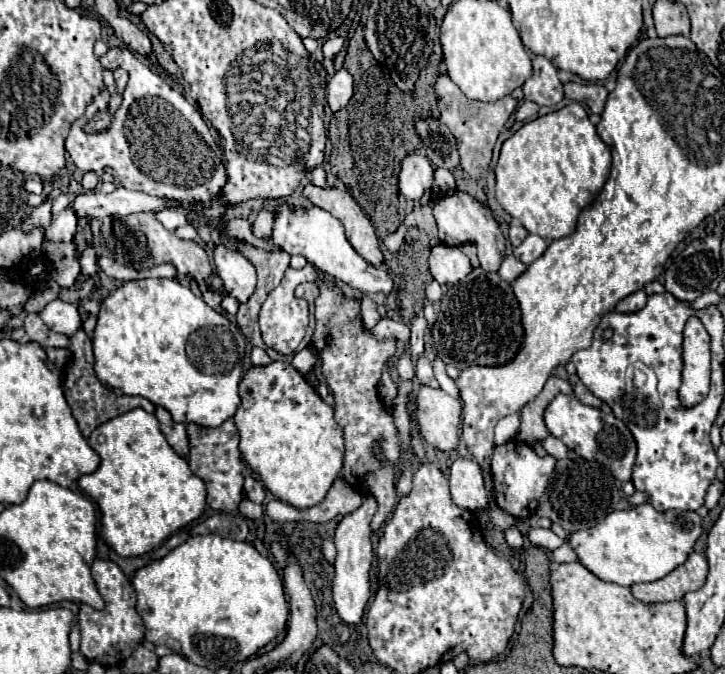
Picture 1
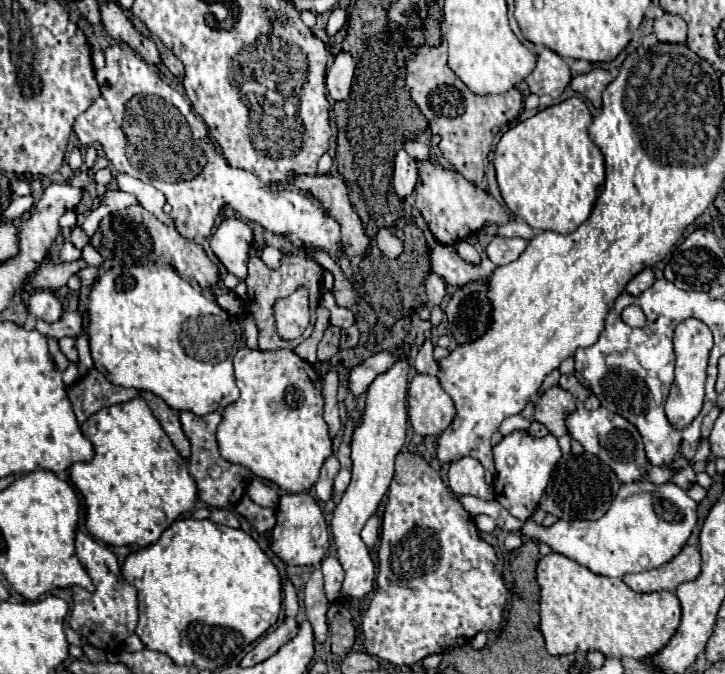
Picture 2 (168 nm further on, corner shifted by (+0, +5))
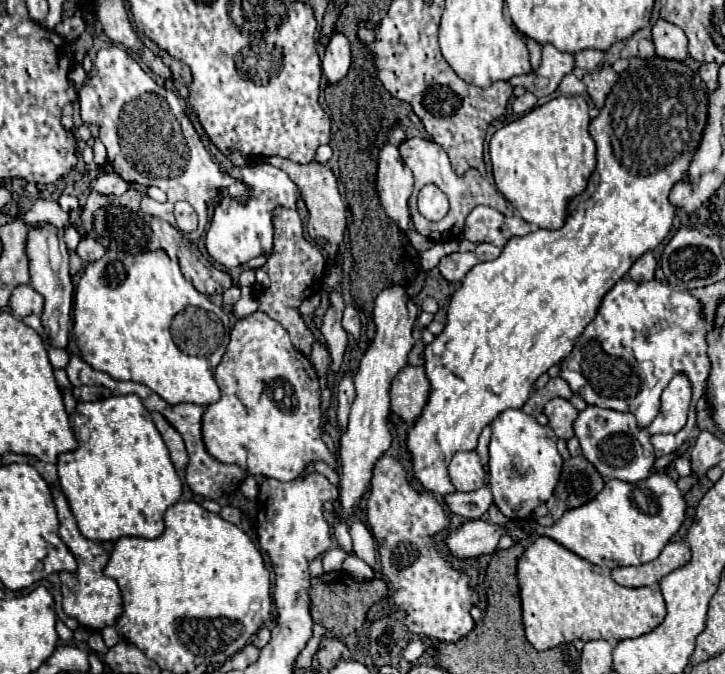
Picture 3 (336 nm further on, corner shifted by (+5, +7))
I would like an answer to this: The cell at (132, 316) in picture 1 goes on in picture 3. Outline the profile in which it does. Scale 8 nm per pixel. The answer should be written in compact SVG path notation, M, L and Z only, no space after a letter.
M108 250L100 260L84 266L76 284L73 302L73 334L82 360L94 370L110 374L114 380L146 384L168 404L192 402L208 406L220 398L220 388L212 370L222 360L230 340L228 314L200 294L180 272L164 250L146 254L124 254Z

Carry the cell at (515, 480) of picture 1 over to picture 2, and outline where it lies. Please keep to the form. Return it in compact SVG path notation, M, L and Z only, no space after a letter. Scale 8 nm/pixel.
M513 432L503 436L501 442L493 448L495 458L495 500L507 508L515 518L527 520L537 510L537 504L547 488L551 472L561 458L561 450L557 446L557 438L547 434L545 438L533 438L527 432Z

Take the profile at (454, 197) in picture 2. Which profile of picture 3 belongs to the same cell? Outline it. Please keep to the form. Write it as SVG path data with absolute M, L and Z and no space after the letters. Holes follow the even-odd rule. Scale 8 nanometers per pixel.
M408 138L408 140L404 140L404 142L400 144L400 154L402 154L402 160L406 162L406 166L408 166L408 168L412 170L412 174L414 174L414 192L412 192L412 196L410 196L410 200L408 200L408 208L410 208L412 224L414 224L414 228L416 228L422 236L426 236L426 238L430 238L430 240L434 240L434 242L442 242L442 240L448 240L448 238L458 238L460 232L462 232L462 226L464 226L464 222L466 222L466 216L468 216L470 210L472 210L474 206L478 206L478 204L486 204L486 206L490 206L490 208L494 208L494 210L498 210L498 212L506 212L506 208L508 208L506 198L504 198L486 178L482 178L478 170L468 170L464 176L458 176L458 174L452 170L446 152L444 152L442 146L438 146L436 142L424 140L424 138ZM428 182L432 182L432 184L436 184L438 188L442 188L442 190L446 192L448 200L450 200L450 212L448 212L440 222L430 222L430 220L426 220L426 218L418 212L418 208L416 208L416 194L418 194L418 190L420 190L422 186L426 186Z

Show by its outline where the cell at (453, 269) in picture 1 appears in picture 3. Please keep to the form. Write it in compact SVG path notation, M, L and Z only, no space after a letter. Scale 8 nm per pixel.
M454 252L440 260L438 268L442 276L450 282L462 282L462 278L468 274L472 266L478 264L478 258L472 252Z

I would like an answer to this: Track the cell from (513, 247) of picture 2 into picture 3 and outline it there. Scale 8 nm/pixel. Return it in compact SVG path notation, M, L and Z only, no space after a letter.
M478 244L478 246L474 248L474 254L476 254L476 258L478 258L480 262L486 262L486 260L498 258L500 248L498 248L498 246L492 246L492 244Z

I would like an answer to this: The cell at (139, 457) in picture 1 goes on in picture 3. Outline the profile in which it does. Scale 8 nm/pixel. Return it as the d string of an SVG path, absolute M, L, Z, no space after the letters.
M126 394L108 396L94 402L78 402L72 416L72 430L76 434L78 448L60 454L56 468L60 488L70 502L80 534L96 542L114 542L120 536L158 538L164 532L164 512L180 498L182 482L142 400L136 394Z

